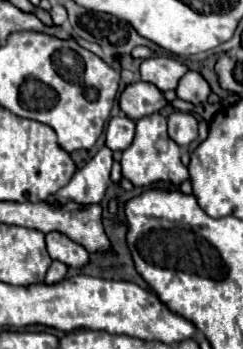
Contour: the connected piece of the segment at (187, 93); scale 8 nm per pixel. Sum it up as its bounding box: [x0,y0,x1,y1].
[175,71,211,105]

